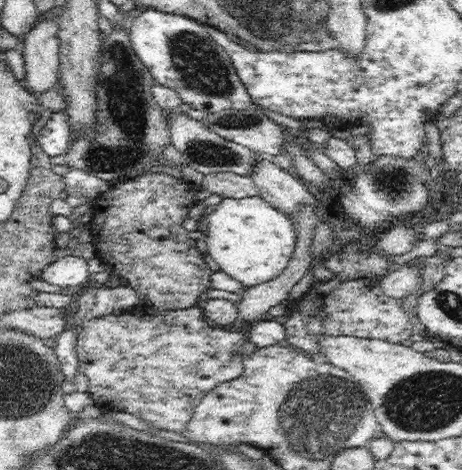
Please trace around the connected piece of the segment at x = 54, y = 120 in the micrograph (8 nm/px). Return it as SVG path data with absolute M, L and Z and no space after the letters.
M60 110L60 112L54 112L50 120L44 124L35 144L39 144L42 150L51 157L66 154L72 141L69 117Z

